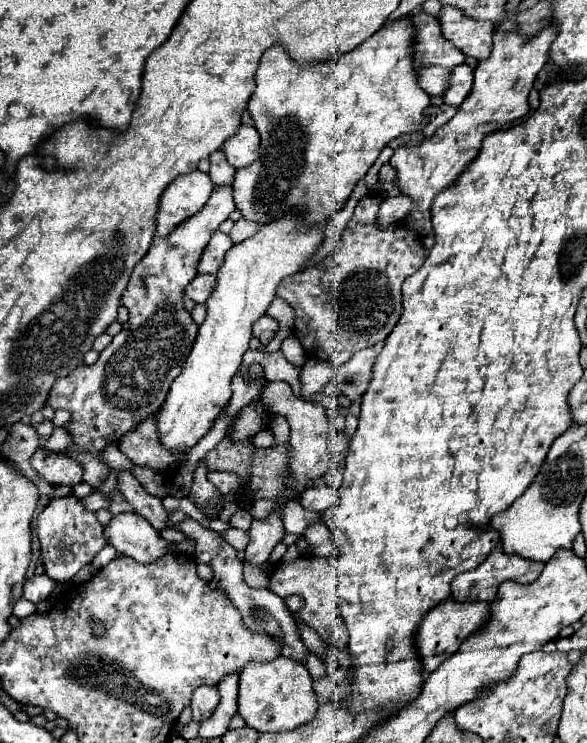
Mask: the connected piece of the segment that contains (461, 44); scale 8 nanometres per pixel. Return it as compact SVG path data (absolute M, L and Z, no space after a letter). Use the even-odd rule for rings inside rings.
M442 5L438 23L442 27L444 39L454 43L454 47L458 47L464 55L476 59L490 55L494 35L494 25L490 21L476 21L466 17L456 7Z

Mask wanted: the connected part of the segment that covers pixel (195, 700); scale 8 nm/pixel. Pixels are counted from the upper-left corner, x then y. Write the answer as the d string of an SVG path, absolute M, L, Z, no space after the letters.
M200 685L194 693L192 693L192 717L194 721L204 721L208 719L216 707L220 703L220 693L218 687L210 687L210 685Z

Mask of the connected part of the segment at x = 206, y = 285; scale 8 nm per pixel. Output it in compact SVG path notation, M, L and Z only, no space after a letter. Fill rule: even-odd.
M198 275L186 287L186 297L190 297L196 303L206 303L206 299L212 295L214 287L216 287L216 275Z

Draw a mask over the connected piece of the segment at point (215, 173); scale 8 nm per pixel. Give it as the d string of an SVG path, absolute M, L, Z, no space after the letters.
M216 151L210 155L210 179L214 183L214 187L222 187L222 185L232 185L234 181L234 173L236 169L230 167L230 163L226 163L226 157L222 155L222 151Z

